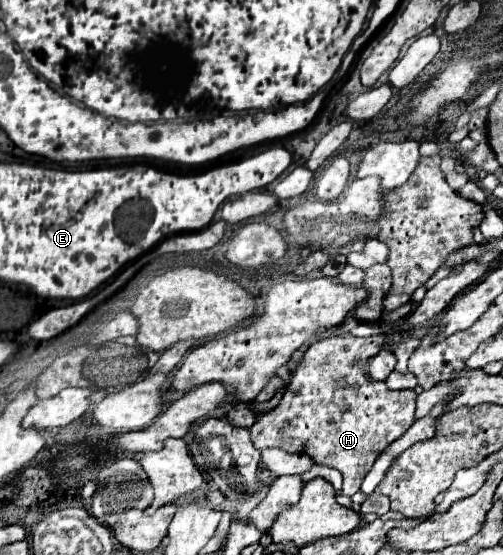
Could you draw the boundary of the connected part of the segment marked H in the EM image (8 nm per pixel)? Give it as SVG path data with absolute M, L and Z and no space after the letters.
M335 335L313 343L305 351L277 409L259 417L249 429L255 449L279 447L287 453L309 455L315 465L341 471L341 493L353 497L377 455L399 439L415 421L417 393L413 389L391 391L383 381L373 381L369 377L367 361L375 357L379 349L383 349L383 335L365 339Z

